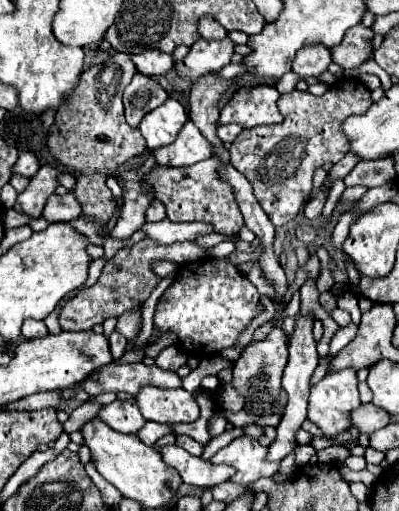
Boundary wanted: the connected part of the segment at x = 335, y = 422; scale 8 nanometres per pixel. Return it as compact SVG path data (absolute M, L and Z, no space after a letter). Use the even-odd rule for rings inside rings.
M354 369L328 371L322 381L310 387L308 419L316 423L326 437L334 439L350 427L348 411L360 405L358 377Z

